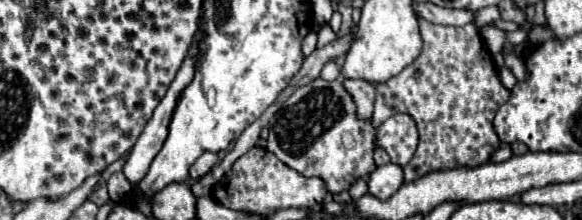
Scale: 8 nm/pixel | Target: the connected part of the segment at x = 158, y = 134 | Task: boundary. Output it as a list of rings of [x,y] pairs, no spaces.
[[[197,40],[191,44],[189,54],[187,54],[187,58],[185,58],[183,66],[179,68],[179,72],[177,72],[175,80],[171,82],[171,86],[169,86],[167,94],[163,96],[163,100],[161,100],[161,102],[159,102],[159,106],[155,108],[155,112],[153,112],[151,120],[147,122],[145,130],[141,132],[139,140],[135,142],[135,146],[131,148],[131,152],[129,152],[129,156],[127,156],[127,162],[125,162],[125,166],[123,166],[123,174],[125,174],[125,178],[131,182],[131,186],[137,186],[137,184],[145,178],[145,174],[147,174],[147,170],[149,170],[149,166],[151,166],[151,162],[153,162],[153,158],[155,158],[155,156],[157,156],[157,152],[163,148],[163,142],[165,142],[165,138],[167,138],[167,126],[169,126],[169,120],[171,120],[171,114],[173,114],[175,102],[177,102],[177,98],[179,98],[181,90],[183,90],[183,88],[191,82],[191,78],[193,78],[193,62],[195,62],[195,56],[197,56]]]

